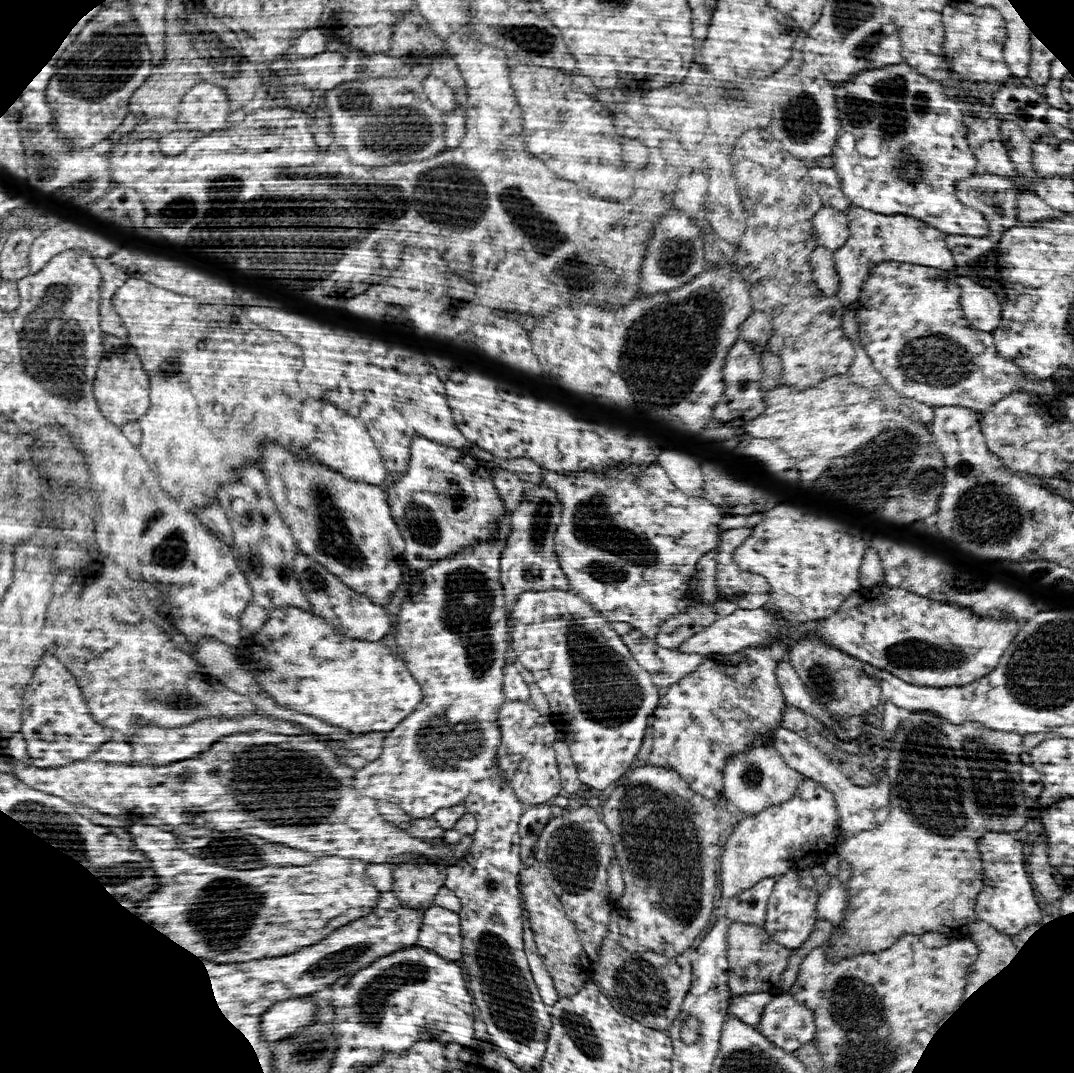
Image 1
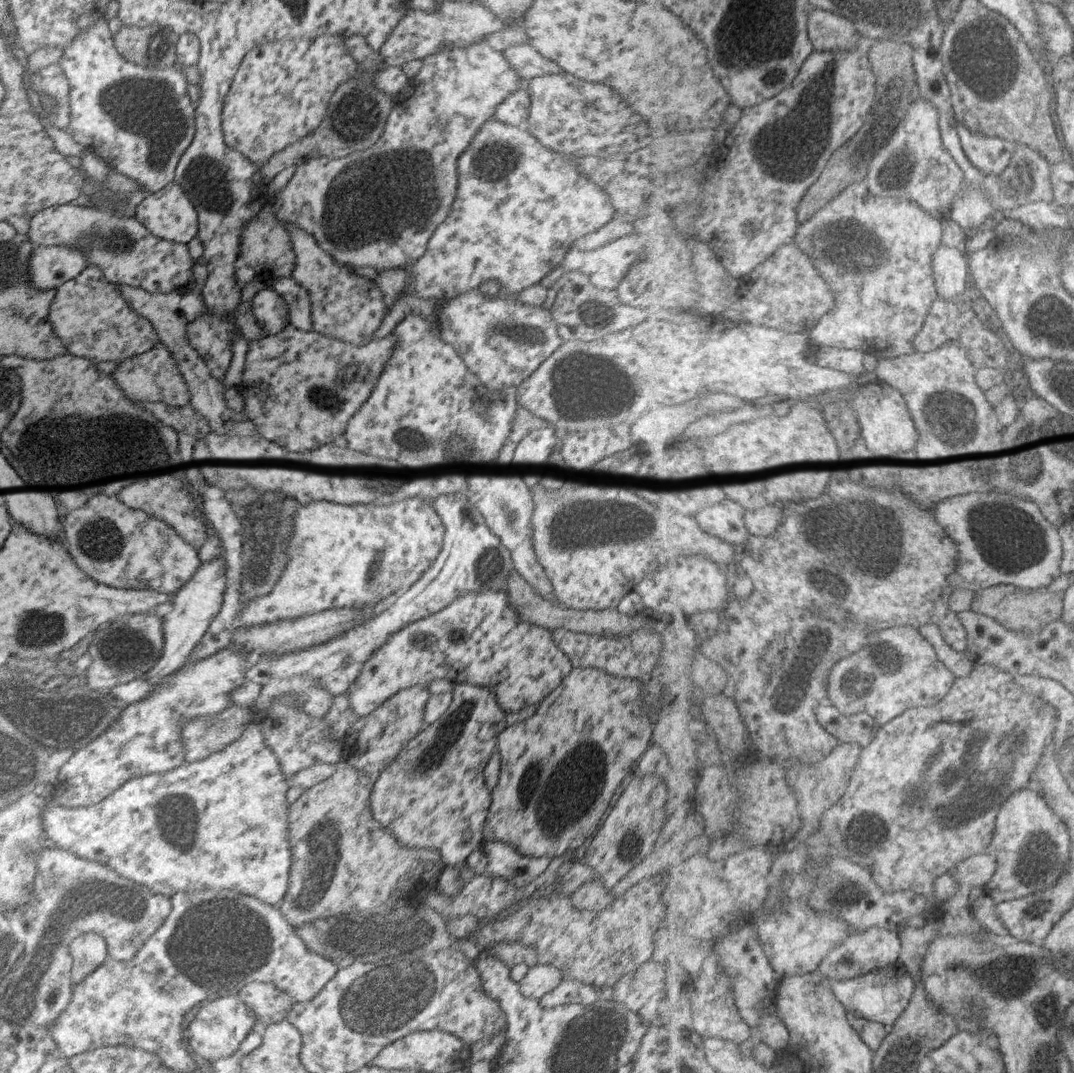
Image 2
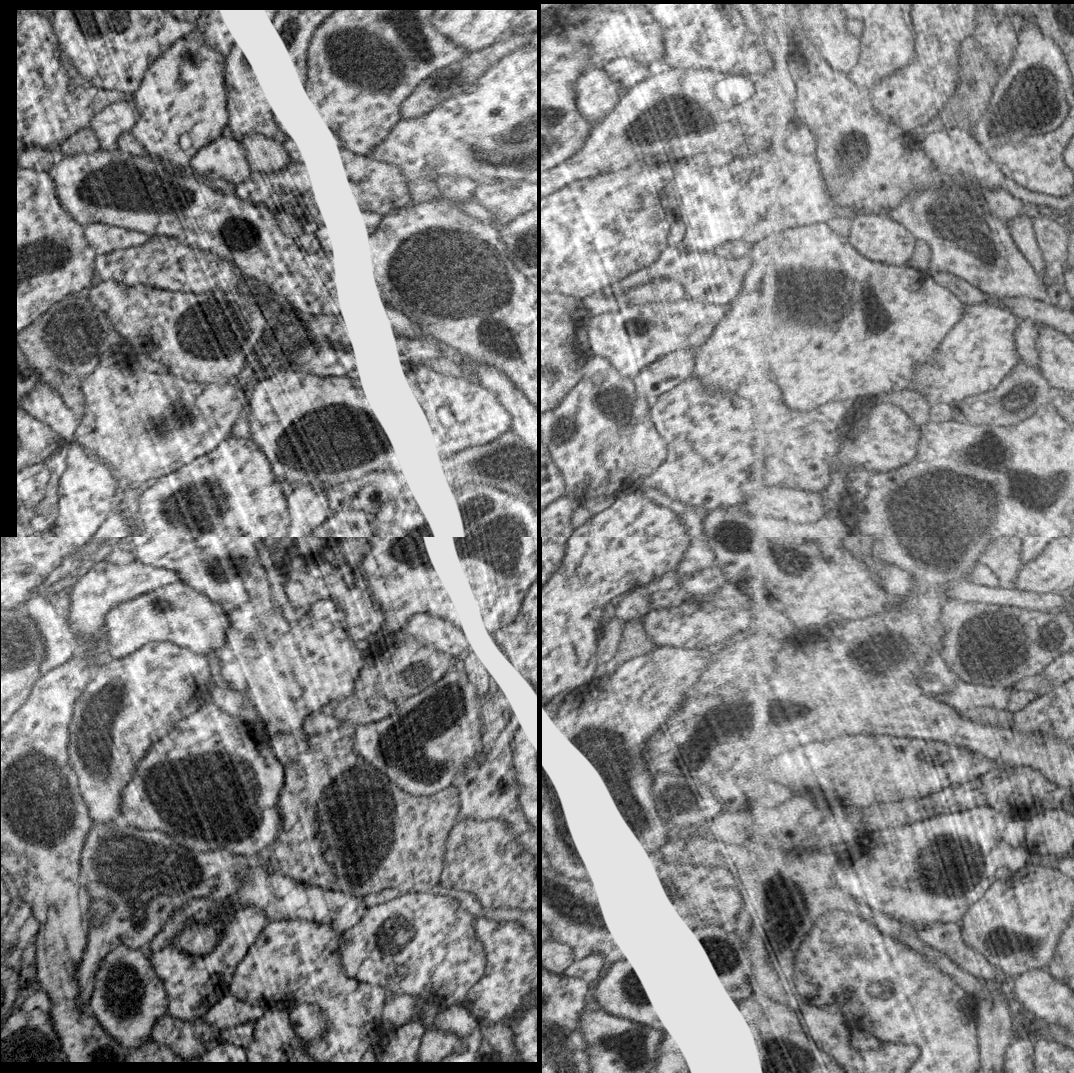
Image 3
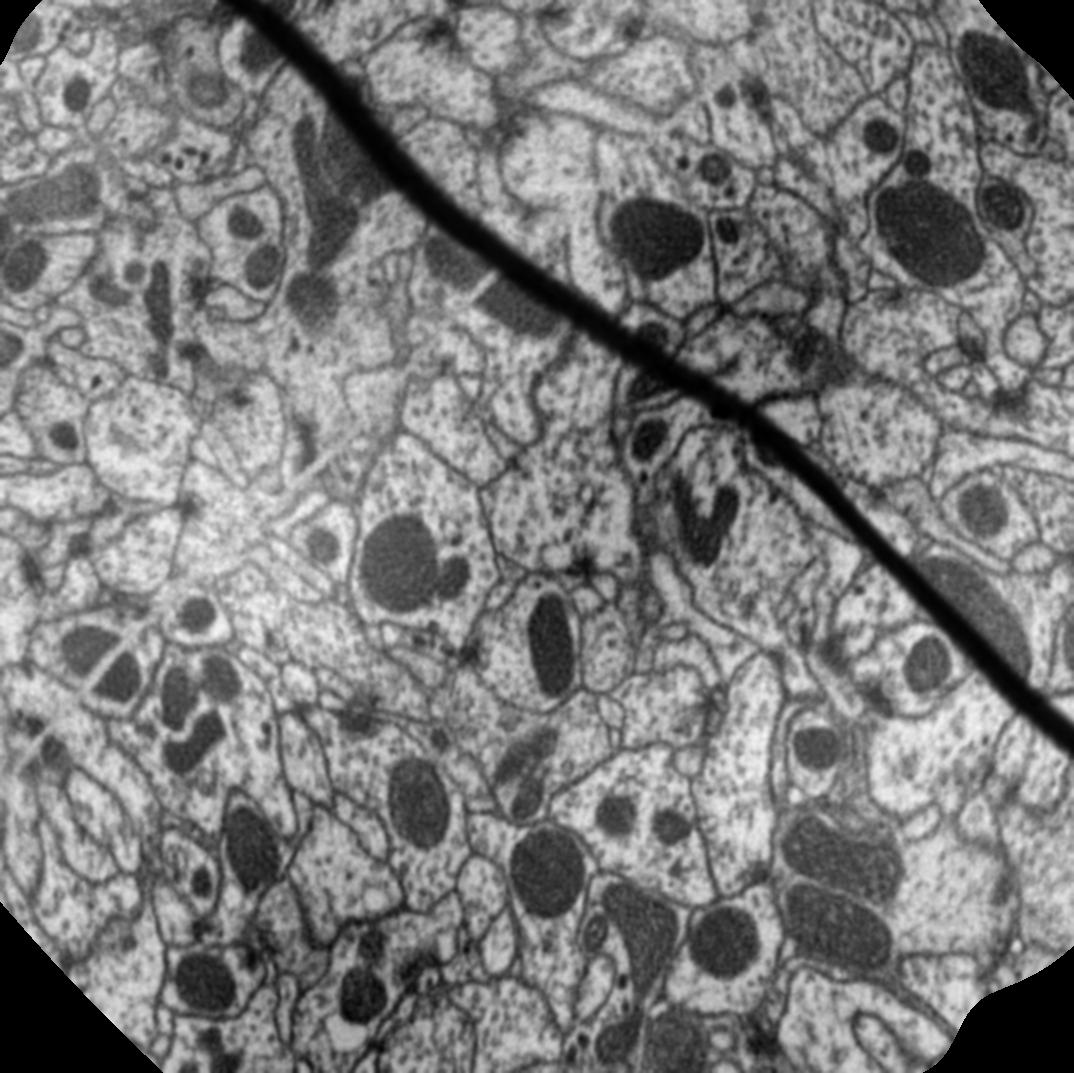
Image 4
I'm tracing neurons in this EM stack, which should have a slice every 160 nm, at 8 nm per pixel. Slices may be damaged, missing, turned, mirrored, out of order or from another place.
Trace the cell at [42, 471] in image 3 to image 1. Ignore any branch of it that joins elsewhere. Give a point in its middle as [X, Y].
[791, 915]

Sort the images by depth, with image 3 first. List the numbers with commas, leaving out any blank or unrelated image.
3, 1, 4, 2

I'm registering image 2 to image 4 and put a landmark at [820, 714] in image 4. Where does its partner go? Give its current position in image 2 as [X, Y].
[158, 626]

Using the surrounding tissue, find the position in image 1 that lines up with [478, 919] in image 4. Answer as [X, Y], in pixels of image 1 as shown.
[1049, 438]

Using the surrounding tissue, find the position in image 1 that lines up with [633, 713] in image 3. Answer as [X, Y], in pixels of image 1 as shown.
[607, 362]

